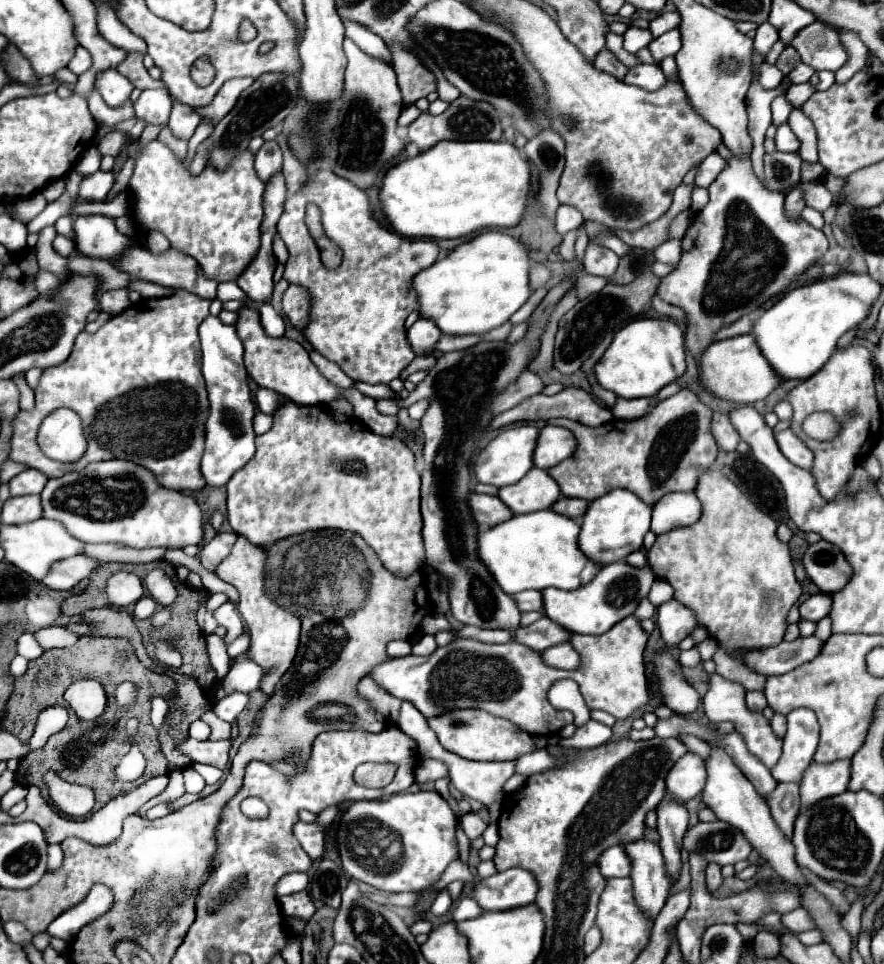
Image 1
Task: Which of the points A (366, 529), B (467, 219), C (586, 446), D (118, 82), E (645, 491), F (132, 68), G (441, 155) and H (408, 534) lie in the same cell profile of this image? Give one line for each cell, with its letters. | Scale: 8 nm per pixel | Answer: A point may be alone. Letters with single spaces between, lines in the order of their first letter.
A H
B G
C E
D
F

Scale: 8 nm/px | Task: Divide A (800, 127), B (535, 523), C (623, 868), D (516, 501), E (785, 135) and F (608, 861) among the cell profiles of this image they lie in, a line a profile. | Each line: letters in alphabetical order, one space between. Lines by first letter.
A
B
C F
D
E

